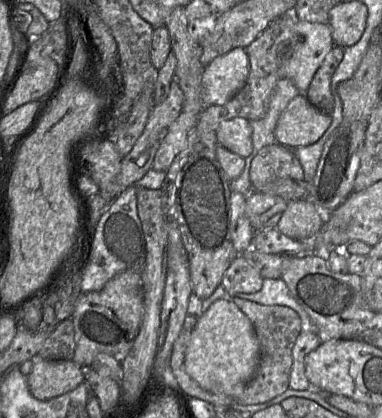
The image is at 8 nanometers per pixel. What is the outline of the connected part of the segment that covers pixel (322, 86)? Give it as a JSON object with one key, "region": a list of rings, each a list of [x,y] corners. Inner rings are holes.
{"region":[[[334,45],[316,71],[306,94],[307,99],[314,107],[330,116],[332,116],[334,109],[331,81],[343,56],[344,48]]]}

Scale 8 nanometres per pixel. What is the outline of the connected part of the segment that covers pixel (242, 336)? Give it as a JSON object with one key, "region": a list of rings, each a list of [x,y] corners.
{"region":[[[218,299],[198,318],[186,348],[184,367],[204,390],[237,398],[256,372],[259,353],[259,341],[249,318],[231,300]]]}

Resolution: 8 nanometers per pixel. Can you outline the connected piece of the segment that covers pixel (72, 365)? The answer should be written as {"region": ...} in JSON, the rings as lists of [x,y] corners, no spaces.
{"region":[[[36,358],[27,375],[31,394],[45,401],[65,394],[85,381],[85,369],[72,360],[45,360]]]}

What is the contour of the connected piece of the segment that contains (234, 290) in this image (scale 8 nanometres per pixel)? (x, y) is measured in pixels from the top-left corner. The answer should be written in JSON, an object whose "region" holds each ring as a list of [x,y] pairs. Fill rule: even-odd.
{"region":[[[242,255],[231,263],[222,278],[222,285],[230,297],[237,294],[253,294],[261,290],[263,278],[258,270]]]}

